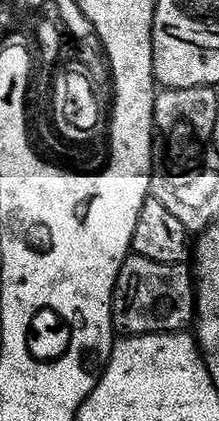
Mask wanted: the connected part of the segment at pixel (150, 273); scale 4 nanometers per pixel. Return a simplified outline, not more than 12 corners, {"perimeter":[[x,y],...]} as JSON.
{"perimeter":[[133,254],[112,298],[121,336],[154,335],[193,322],[187,266]]}

